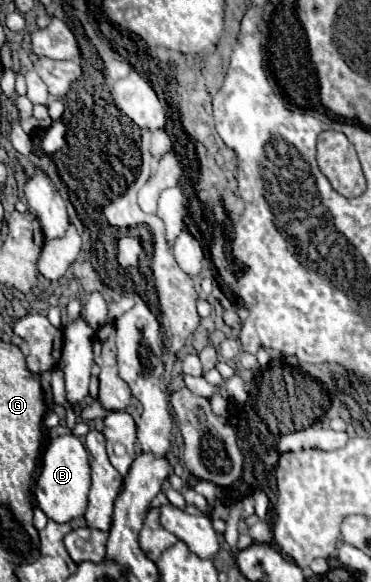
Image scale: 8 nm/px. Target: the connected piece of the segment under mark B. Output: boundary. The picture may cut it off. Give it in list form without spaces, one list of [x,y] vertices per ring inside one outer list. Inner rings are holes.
[[[60,435],[50,439],[42,455],[42,471],[34,491],[38,507],[46,513],[48,519],[56,523],[68,523],[86,513],[88,489],[90,489],[90,463],[88,451],[80,443],[80,439],[74,435]]]

